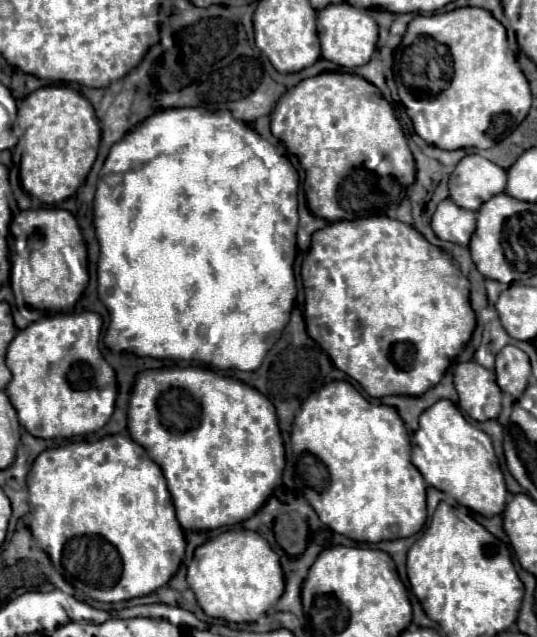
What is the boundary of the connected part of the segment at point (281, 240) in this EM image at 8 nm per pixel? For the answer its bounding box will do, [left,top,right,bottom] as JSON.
[93,109,299,371]

